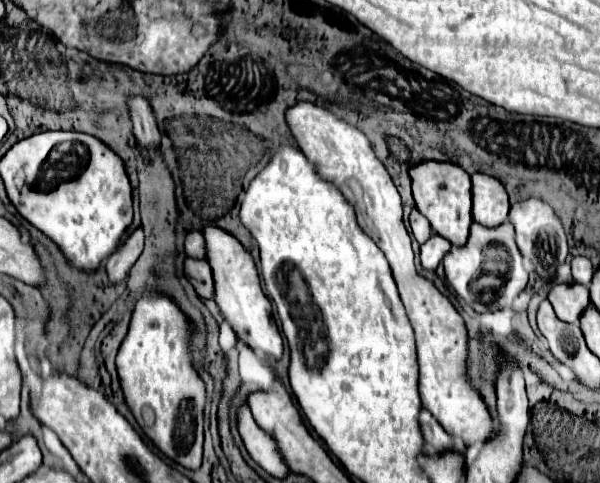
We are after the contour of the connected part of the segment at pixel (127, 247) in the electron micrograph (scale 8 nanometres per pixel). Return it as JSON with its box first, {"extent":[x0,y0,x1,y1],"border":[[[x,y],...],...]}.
{"extent":[106,229,144,285],"border":[[[142,229],[134,231],[106,261],[106,273],[112,285],[120,285],[128,279],[128,273],[144,249]]]}

